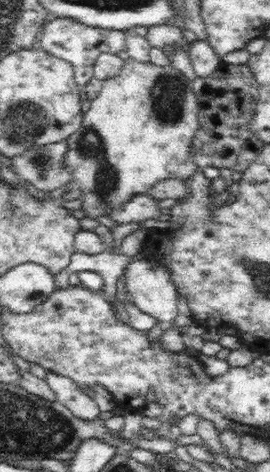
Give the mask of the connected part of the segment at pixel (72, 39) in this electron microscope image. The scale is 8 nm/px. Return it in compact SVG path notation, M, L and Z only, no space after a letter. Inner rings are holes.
M48 17L39 39L42 50L55 55L57 58L66 60L74 68L75 79L81 88L94 79L93 67L102 52L117 54L126 50L123 31L88 26L83 22L68 17Z

